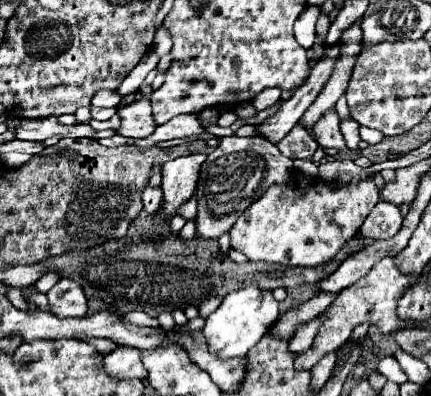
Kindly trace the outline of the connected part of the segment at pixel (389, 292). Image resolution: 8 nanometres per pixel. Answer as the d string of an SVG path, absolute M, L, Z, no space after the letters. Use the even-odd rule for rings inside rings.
M393 257L381 259L369 271L369 275L359 279L353 287L347 287L345 291L341 291L335 297L335 301L329 305L329 309L325 309L323 321L321 321L321 327L319 327L319 331L315 335L313 345L307 351L295 355L295 367L301 369L301 371L311 371L321 361L323 355L327 355L331 351L337 351L341 345L345 345L349 335L351 335L351 331L353 331L353 327L357 327L365 319L373 319L373 325L379 327L385 335L397 331L401 327L401 323L403 323L397 317L397 303L399 303L399 297L403 295L403 291L409 285L413 285L413 277L411 275L403 275L401 271L397 271Z

